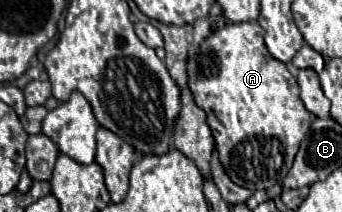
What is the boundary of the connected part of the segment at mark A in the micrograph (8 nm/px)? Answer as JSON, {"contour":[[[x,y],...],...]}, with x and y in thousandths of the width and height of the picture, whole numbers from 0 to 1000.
{"contour":[[[751,104],[658,113],[640,142],[623,142],[547,274],[547,406],[564,443],[564,472],[582,509],[605,528],[605,594],[629,651],[629,698],[664,830],[734,906],[781,896],[798,868],[816,868],[874,708],[880,660],[904,623],[909,538],[892,519],[874,462],[874,396],[833,302],[810,292],[775,226],[763,123]]]}

